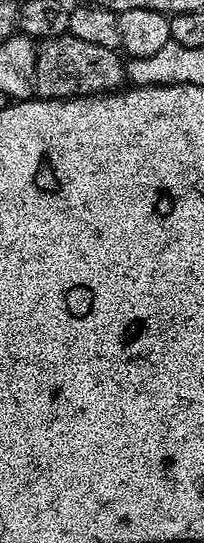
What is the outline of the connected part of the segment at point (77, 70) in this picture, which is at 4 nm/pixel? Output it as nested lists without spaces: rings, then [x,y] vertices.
[[[68,33],[56,38],[44,38],[38,43],[35,52],[35,94],[40,98],[84,98],[90,94],[113,94],[126,82],[127,67],[116,51],[77,40],[77,36]]]

